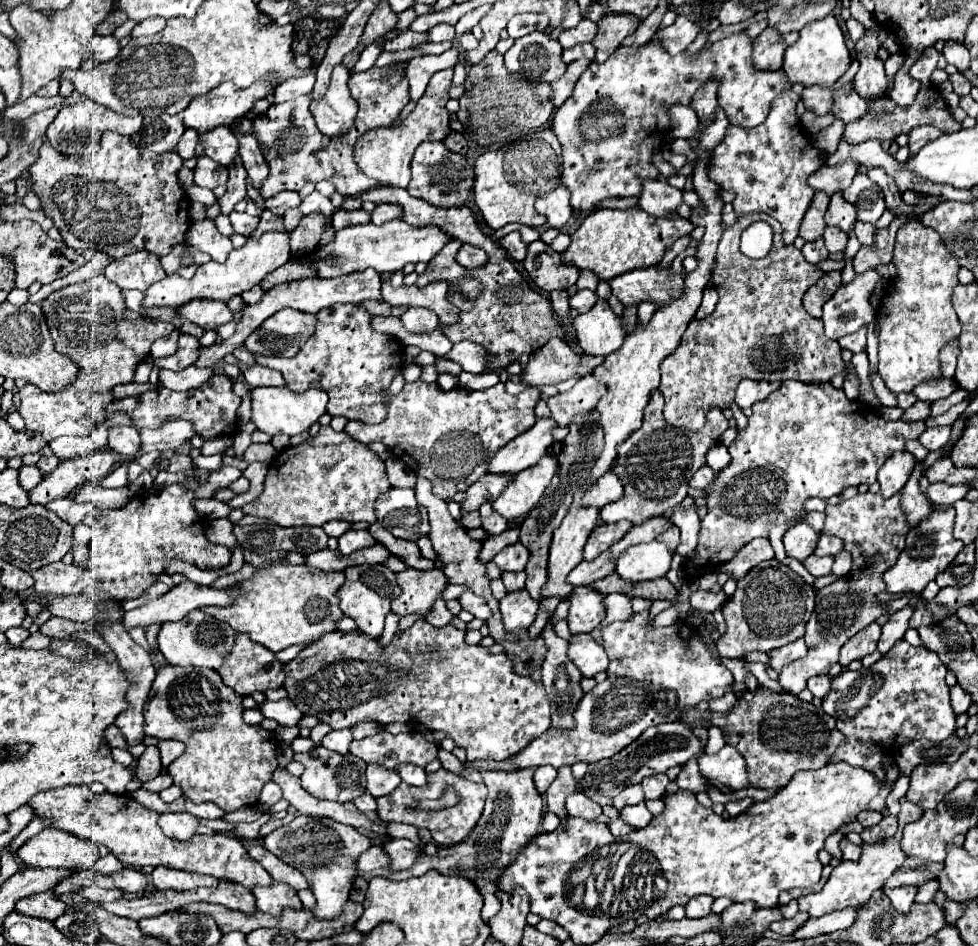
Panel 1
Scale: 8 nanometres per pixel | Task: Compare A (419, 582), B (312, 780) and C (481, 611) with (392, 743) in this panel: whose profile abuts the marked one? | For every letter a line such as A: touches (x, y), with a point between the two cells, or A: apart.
A: apart
B: touches (358, 757)
C: apart

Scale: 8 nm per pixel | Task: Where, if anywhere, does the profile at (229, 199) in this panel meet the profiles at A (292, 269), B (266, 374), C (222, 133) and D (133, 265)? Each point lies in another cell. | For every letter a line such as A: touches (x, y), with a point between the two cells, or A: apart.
A: apart
B: apart
C: touches (232, 160)
D: apart

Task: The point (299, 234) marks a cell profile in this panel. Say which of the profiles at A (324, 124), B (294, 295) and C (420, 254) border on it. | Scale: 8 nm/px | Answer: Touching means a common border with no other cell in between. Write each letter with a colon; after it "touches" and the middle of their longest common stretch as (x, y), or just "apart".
A: apart
B: apart
C: touches (310, 251)

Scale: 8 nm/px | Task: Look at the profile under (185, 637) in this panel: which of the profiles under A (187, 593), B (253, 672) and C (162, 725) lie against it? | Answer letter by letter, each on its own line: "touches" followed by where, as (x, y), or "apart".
A: touches (181, 618)
B: touches (228, 652)
C: touches (191, 666)

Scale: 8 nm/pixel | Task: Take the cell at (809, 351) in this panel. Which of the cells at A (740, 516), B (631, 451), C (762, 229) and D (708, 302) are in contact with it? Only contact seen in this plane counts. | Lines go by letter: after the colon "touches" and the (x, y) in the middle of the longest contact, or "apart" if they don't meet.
A: touches (805, 382)
B: touches (681, 427)
C: touches (771, 245)
D: touches (715, 305)

